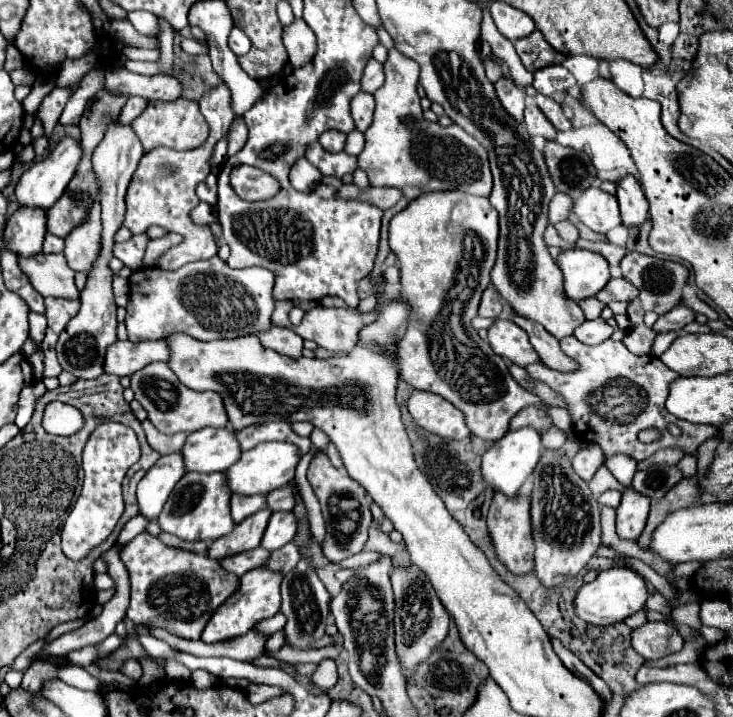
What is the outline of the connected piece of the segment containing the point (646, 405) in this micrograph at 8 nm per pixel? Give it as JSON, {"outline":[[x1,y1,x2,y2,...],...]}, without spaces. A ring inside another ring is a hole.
{"outline":[[567,336,561,338,559,344,569,358,579,362,579,370,563,374,561,370,551,370,549,366,543,366,541,360,533,362,531,366,525,366,525,370,531,382,547,384,557,396,563,398,573,422,573,432,577,436,583,436,579,438,581,442,599,444,605,458,611,458,611,454,627,454,629,458,635,458,635,462,643,462,651,458,657,450,667,446,681,446,687,454,693,454,699,448,699,444,717,434,715,426,693,424,687,420,683,422,667,412,665,398,669,394,669,384,677,378,677,374,669,370,659,358,635,356,625,348,623,342,613,340,601,342,599,346,587,346,575,336],[669,424,679,426,683,438,673,438,667,430],[651,426,659,428,663,438,653,444,641,444,637,440,637,432]]}

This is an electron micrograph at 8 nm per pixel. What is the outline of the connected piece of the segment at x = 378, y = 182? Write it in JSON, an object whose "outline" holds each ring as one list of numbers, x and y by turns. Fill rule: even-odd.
{"outline":[[389,48,385,84,373,94,377,102,375,118,365,130,365,148,359,154,359,168,367,172,371,186,397,186,409,200,431,190,463,190,475,196,489,196,493,180,487,152,457,124,441,128,423,118,417,78,419,64,397,48]]}

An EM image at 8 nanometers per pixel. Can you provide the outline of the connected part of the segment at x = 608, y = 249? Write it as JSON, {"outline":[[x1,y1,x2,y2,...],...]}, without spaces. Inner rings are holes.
{"outline":[[579,238,579,240,577,240,577,246,587,248,587,250,593,250,593,252,599,252,599,254,609,262,611,268,619,268,621,258,627,254,625,248,615,246,615,244,611,244,611,242,587,242,587,240]]}

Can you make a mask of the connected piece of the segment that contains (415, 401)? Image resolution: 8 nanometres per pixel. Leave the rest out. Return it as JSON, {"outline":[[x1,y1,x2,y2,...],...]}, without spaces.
{"outline":[[413,390,407,406,413,420,421,428,433,434,439,434,443,438,453,438,453,440,459,440,471,434,467,430,463,412,451,406,451,402,447,402,445,398,439,398,437,394]]}

